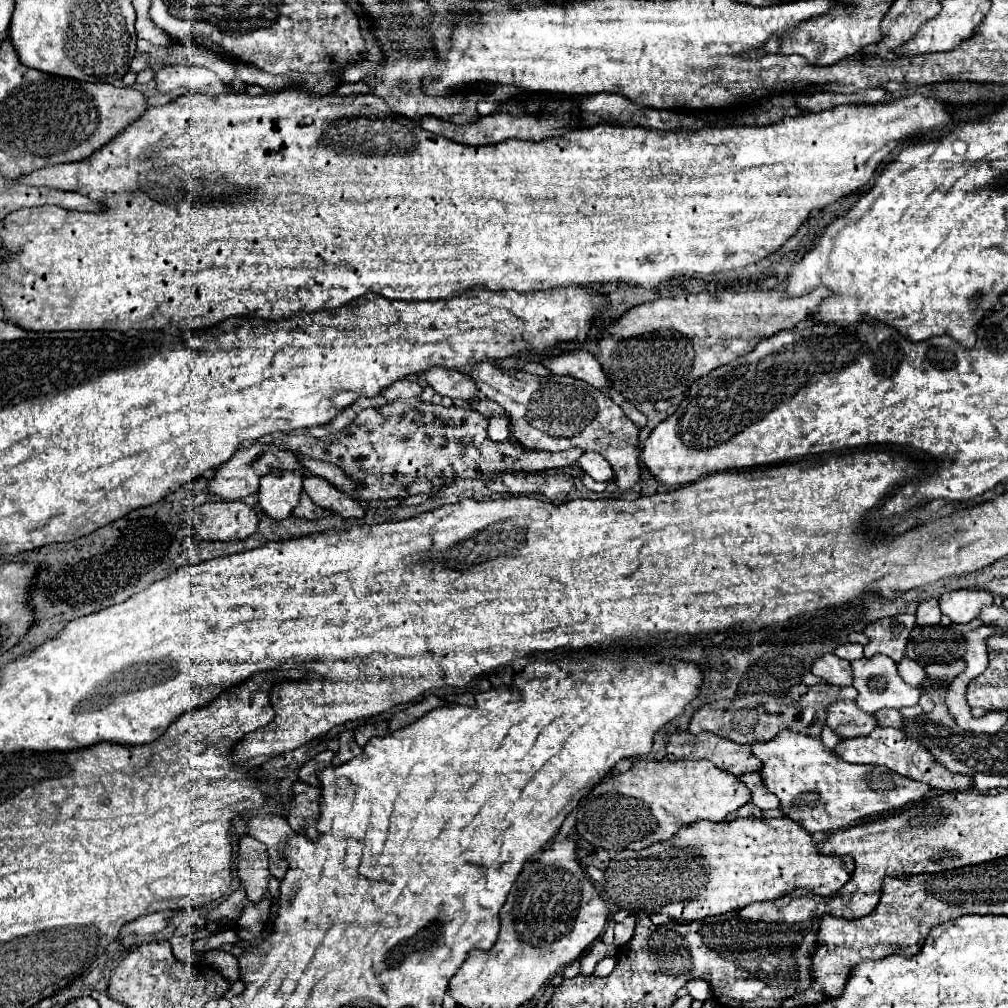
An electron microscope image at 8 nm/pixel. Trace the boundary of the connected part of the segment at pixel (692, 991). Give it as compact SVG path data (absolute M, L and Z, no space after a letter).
M693 979L693 981L689 981L685 987L687 987L689 995L691 995L694 1000L706 1001L711 999L710 985L707 985L707 983L701 981L701 979Z

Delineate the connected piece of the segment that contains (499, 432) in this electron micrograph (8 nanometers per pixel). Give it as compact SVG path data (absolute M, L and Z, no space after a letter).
M491 417L489 419L489 439L505 441L509 437L509 419L507 417Z

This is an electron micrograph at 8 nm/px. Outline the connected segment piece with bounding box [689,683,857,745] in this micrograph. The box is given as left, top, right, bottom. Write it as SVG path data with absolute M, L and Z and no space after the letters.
M819 683L809 687L809 691L805 695L801 695L797 701L783 695L783 697L775 697L775 695L743 695L743 697L735 697L735 699L721 699L721 701L713 701L703 705L699 711L695 711L691 723L689 723L689 731L693 735L701 733L701 731L711 731L719 737L731 739L735 743L757 743L757 741L769 741L773 739L779 731L789 729L789 731L797 731L803 735L819 735L825 719L827 719L827 707L843 701L843 699L853 699L857 695L857 691L853 687L835 687L831 683Z

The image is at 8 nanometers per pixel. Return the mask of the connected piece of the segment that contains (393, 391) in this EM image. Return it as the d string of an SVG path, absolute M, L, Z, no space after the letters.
M401 379L399 383L393 383L391 387L387 387L387 391L383 391L383 397L387 401L395 401L395 399L421 399L423 387L415 381L409 379Z

